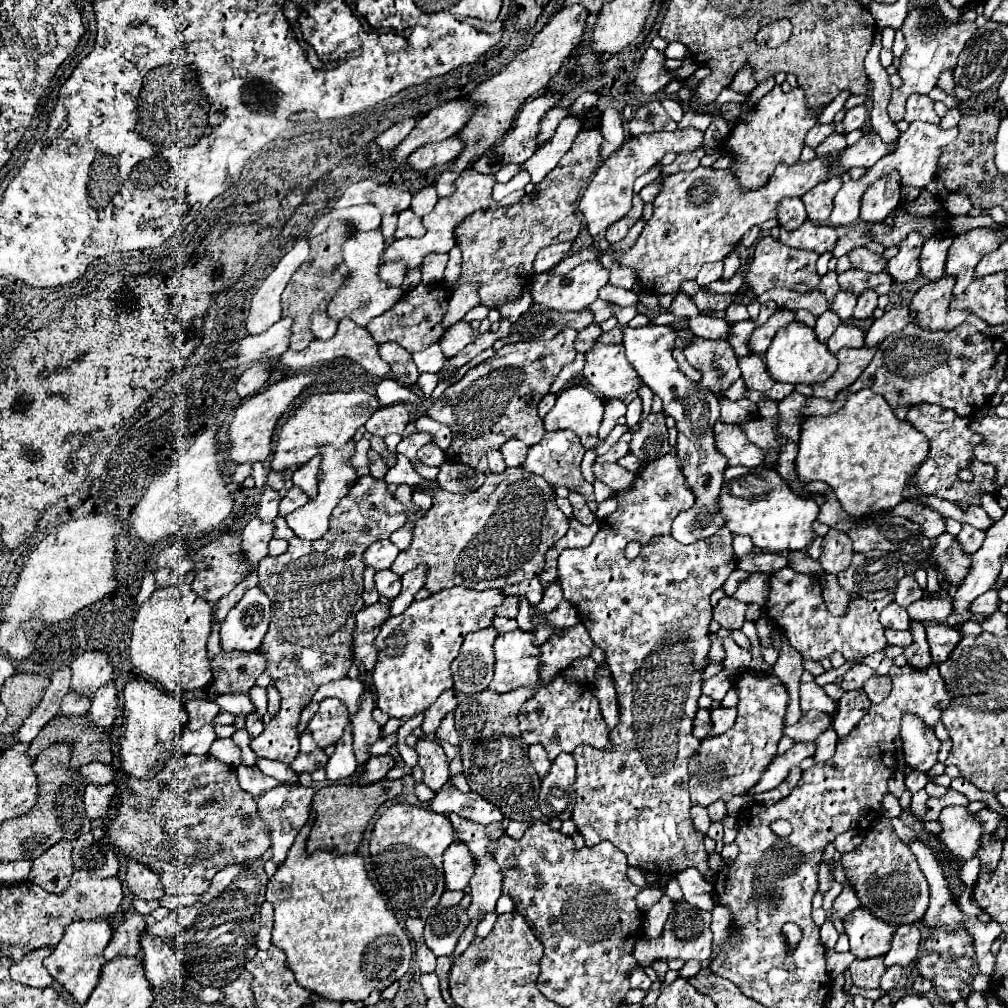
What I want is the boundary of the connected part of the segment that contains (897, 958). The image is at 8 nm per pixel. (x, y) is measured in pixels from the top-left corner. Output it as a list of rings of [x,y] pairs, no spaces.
[[[900,925],[898,931],[894,933],[890,951],[884,955],[886,967],[892,967],[892,965],[908,967],[910,963],[914,963],[918,957],[920,941],[922,941],[922,935],[916,925]]]

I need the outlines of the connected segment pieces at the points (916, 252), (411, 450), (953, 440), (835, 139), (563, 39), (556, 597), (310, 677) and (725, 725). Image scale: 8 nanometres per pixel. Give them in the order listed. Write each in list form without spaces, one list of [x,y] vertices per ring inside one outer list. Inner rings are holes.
[[[908,235],[900,243],[900,253],[888,261],[888,273],[896,281],[912,281],[920,273],[920,247],[926,243],[922,235]]]
[[[416,433],[416,435],[412,435],[412,437],[404,437],[404,439],[398,443],[398,451],[396,451],[396,453],[402,453],[402,455],[406,455],[408,459],[412,459],[422,445],[432,443],[432,441],[434,441],[434,437],[432,437],[430,433]]]
[[[916,405],[908,409],[906,421],[912,423],[918,431],[922,431],[928,437],[930,453],[928,459],[912,473],[912,479],[908,479],[908,485],[916,485],[916,491],[920,495],[934,495],[938,499],[946,499],[950,503],[956,503],[960,509],[968,509],[970,505],[980,505],[984,493],[998,493],[998,487],[994,483],[996,467],[980,463],[972,451],[982,441],[980,435],[972,433],[968,423],[972,423],[970,417],[960,417],[954,411],[948,411],[940,405]],[[960,469],[970,469],[974,473],[974,481],[962,483],[958,479]]]
[[[832,133],[830,137],[824,139],[824,143],[820,143],[820,145],[816,147],[816,153],[818,153],[818,155],[834,155],[834,153],[840,153],[840,151],[844,151],[844,149],[846,149],[846,139],[844,139],[844,135]]]
[[[572,5],[572,7],[564,7],[560,9],[550,23],[534,37],[532,45],[518,53],[514,61],[510,61],[498,75],[486,79],[484,83],[480,83],[470,99],[480,101],[480,109],[476,111],[476,115],[468,121],[468,125],[458,133],[460,139],[466,141],[464,151],[458,155],[458,159],[452,165],[452,171],[446,171],[440,175],[436,189],[438,189],[438,197],[448,197],[454,191],[454,181],[460,177],[460,173],[470,165],[470,161],[474,161],[476,157],[480,157],[488,147],[492,147],[496,141],[500,141],[508,129],[512,127],[518,109],[532,97],[536,95],[540,89],[546,87],[546,83],[560,71],[560,67],[564,65],[564,61],[570,57],[570,53],[580,45],[580,37],[584,33],[586,27],[586,17],[588,17],[588,9],[584,5]]]
[[[552,585],[552,587],[548,587],[546,591],[544,591],[544,597],[542,597],[542,601],[536,605],[536,607],[532,607],[532,615],[536,615],[536,617],[544,617],[544,615],[548,615],[548,613],[552,613],[558,605],[560,605],[560,601],[562,601],[564,597],[562,597],[562,589],[560,589],[560,585]]]
[[[360,477],[332,511],[330,529],[324,537],[316,541],[294,537],[284,555],[268,555],[258,563],[260,589],[264,589],[272,601],[270,629],[258,651],[266,655],[266,671],[282,699],[280,711],[256,739],[250,739],[250,749],[258,757],[278,759],[290,765],[300,751],[298,721],[302,709],[312,701],[312,695],[322,683],[348,677],[348,669],[354,661],[352,633],[356,613],[364,607],[364,551],[368,545],[388,539],[404,523],[404,505],[388,491],[386,481]]]
[[[716,707],[712,709],[712,735],[720,735],[724,731],[728,731],[736,721],[736,709],[730,707]]]

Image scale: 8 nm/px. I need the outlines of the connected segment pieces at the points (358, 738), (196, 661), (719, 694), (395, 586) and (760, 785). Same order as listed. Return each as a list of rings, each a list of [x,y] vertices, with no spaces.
[[[364,683],[364,699],[360,699],[360,711],[352,717],[352,727],[354,727],[354,753],[358,763],[364,763],[368,759],[370,745],[376,743],[380,737],[380,725],[372,717],[374,709],[374,695],[368,683]]]
[[[188,571],[176,583],[156,589],[152,597],[142,603],[132,627],[132,663],[140,671],[156,679],[166,691],[200,689],[212,679],[212,667],[206,655],[206,641],[212,629],[214,607],[192,591],[192,579],[194,571]]]
[[[724,669],[718,671],[714,677],[710,677],[704,685],[702,685],[702,693],[712,697],[716,703],[720,703],[726,695],[726,691],[732,687],[732,675],[728,675]]]
[[[384,569],[384,571],[378,571],[376,573],[376,587],[378,587],[378,593],[384,597],[384,599],[394,599],[398,593],[400,593],[400,575],[396,575],[394,571],[390,569]]]
[[[796,743],[790,751],[786,751],[784,755],[778,755],[772,759],[772,763],[766,767],[764,775],[760,777],[760,781],[756,783],[756,787],[752,787],[752,791],[748,791],[748,795],[752,797],[750,803],[754,803],[754,795],[770,791],[774,787],[778,787],[790,773],[790,769],[794,765],[798,765],[802,759],[812,757],[814,755],[814,745],[812,743]]]

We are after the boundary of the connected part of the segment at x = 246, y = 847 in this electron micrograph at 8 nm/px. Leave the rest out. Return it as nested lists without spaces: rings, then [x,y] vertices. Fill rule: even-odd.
[[[174,755],[166,767],[156,775],[156,779],[134,779],[134,777],[122,777],[122,781],[118,781],[118,795],[116,795],[118,803],[122,805],[118,809],[118,815],[110,821],[108,825],[108,835],[110,835],[110,841],[114,847],[118,847],[122,853],[126,853],[130,859],[150,867],[152,871],[156,871],[160,877],[162,877],[162,885],[166,889],[168,895],[188,895],[188,893],[204,893],[212,881],[212,877],[224,869],[226,865],[230,863],[246,863],[254,857],[262,857],[264,851],[272,845],[270,839],[268,839],[268,825],[256,815],[258,807],[256,807],[256,799],[246,793],[244,789],[240,789],[240,785],[236,783],[236,769],[234,767],[228,767],[226,763],[220,763],[218,759],[212,759],[212,755],[204,755],[204,757],[196,757],[196,755]]]

